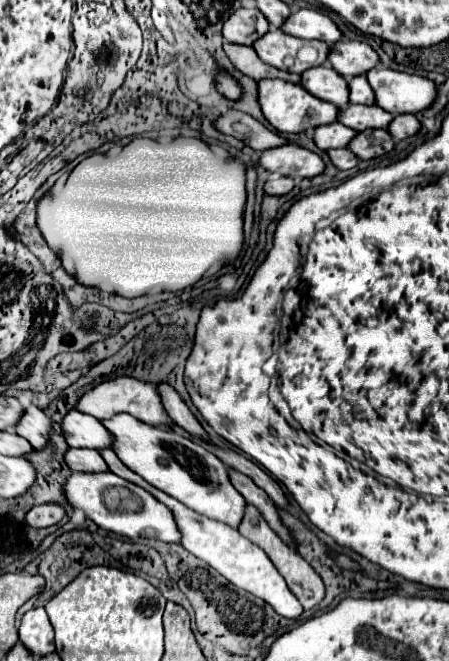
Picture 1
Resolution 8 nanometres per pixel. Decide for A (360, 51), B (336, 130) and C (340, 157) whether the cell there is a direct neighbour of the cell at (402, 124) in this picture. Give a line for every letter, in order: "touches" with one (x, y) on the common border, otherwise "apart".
A: apart
B: apart
C: apart

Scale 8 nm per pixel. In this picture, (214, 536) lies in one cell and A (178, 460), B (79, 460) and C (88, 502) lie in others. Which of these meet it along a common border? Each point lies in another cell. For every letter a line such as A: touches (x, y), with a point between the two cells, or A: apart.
A: touches (168, 493)
B: touches (104, 460)
C: touches (154, 497)

